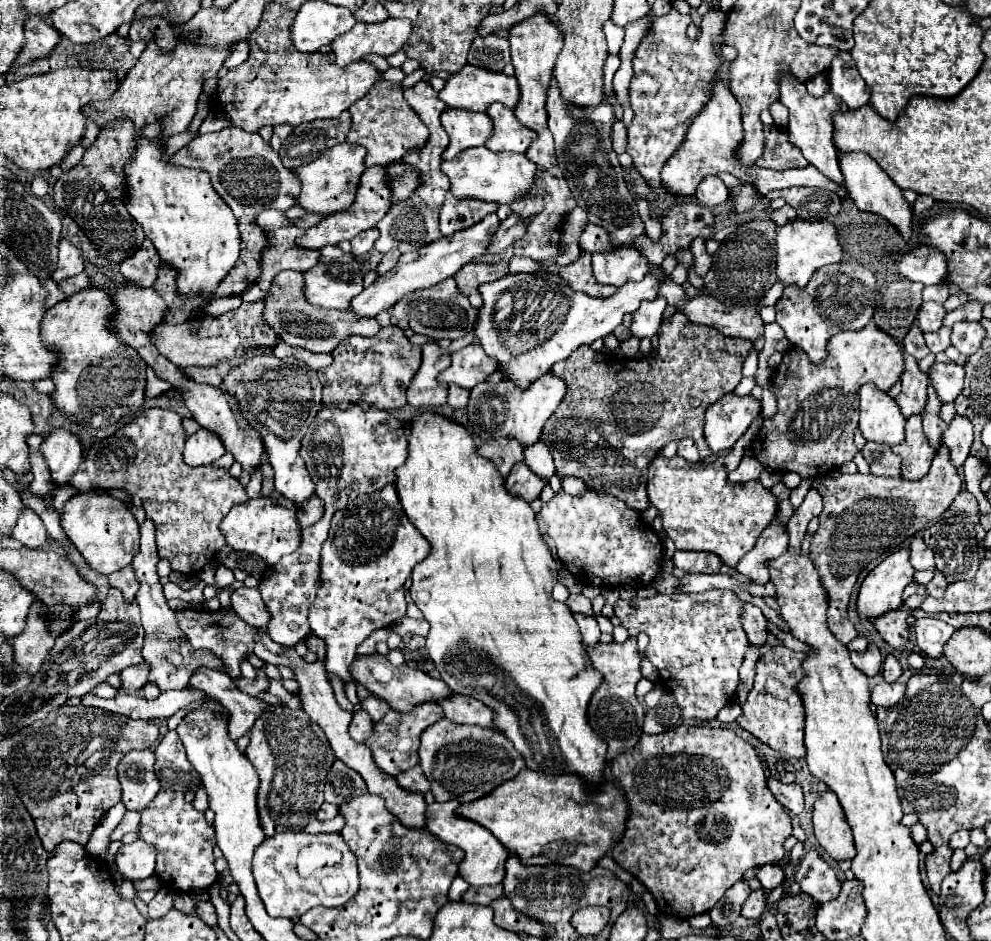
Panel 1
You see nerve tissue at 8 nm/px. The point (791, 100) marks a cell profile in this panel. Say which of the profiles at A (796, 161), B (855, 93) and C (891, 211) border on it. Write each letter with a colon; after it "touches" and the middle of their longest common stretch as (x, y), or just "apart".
A: touches (797, 148)
B: touches (837, 97)
C: touches (840, 169)

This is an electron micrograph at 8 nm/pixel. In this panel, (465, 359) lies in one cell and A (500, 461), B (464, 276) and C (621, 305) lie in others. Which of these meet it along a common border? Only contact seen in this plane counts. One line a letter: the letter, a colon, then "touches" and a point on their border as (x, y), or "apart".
A: apart
B: apart
C: touches (489, 356)

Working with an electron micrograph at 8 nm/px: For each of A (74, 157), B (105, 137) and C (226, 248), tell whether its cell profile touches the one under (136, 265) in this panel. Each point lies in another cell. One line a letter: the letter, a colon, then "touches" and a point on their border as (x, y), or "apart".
A: apart
B: touches (135, 252)
C: touches (155, 248)

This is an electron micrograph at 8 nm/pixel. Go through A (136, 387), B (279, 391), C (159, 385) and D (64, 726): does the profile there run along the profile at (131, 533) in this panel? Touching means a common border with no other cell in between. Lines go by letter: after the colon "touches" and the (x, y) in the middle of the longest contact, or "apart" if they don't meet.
A: apart
B: apart
C: apart
D: apart

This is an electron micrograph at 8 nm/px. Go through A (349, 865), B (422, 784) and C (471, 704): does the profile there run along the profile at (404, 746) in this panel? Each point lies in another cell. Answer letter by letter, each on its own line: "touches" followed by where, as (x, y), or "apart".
A: apart
B: touches (406, 769)
C: touches (441, 708)

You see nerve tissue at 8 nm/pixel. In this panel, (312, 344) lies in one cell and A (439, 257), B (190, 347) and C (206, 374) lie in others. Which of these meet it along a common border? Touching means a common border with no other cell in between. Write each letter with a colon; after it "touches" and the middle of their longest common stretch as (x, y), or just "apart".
A: touches (357, 316)
B: touches (266, 323)
C: apart

